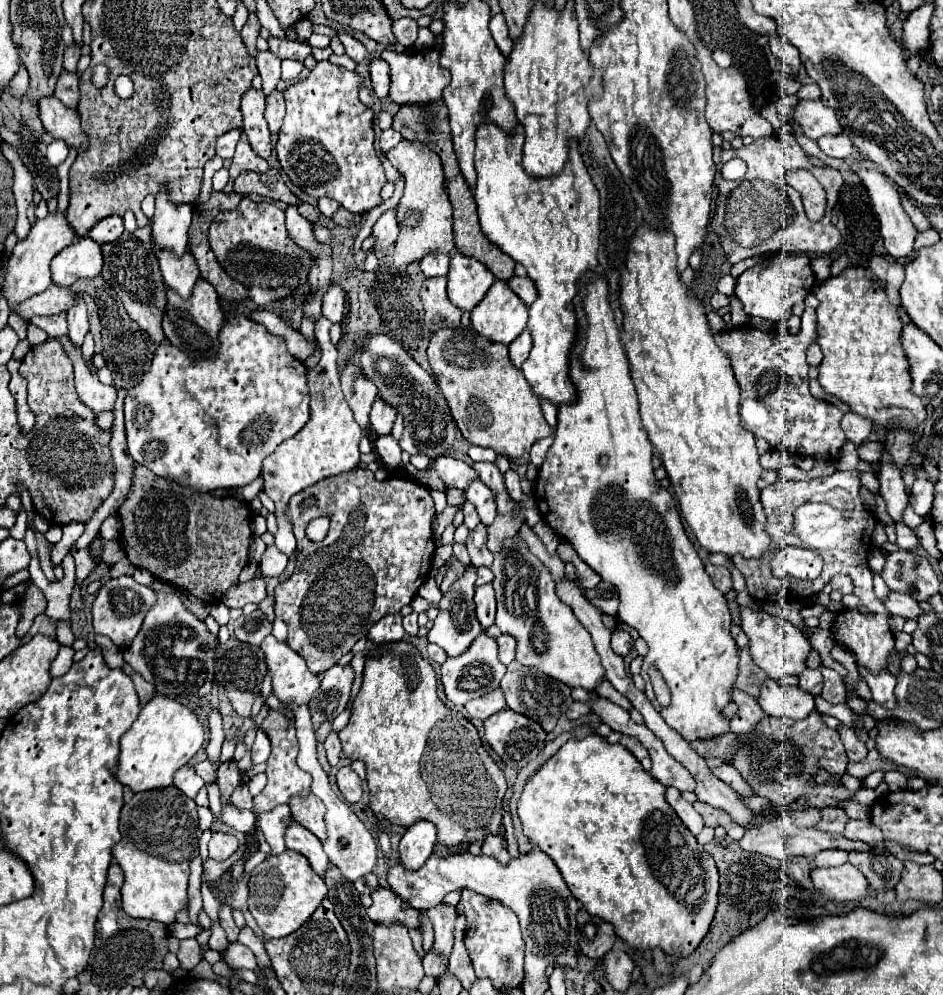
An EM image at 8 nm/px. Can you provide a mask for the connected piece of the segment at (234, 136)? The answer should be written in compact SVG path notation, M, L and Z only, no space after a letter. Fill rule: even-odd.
M230 130L230 132L222 134L218 138L218 144L216 144L216 154L224 160L232 160L238 140L240 140L240 130Z

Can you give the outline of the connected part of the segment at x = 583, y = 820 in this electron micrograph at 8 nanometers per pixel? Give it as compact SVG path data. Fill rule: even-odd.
M590 734L584 740L568 740L558 754L554 754L524 786L524 792L520 796L518 802L518 816L522 820L524 826L524 834L530 838L530 842L534 846L538 846L542 852L546 852L554 864L558 866L566 886L570 888L570 892L582 902L582 906L598 918L604 918L604 922L612 922L616 936L622 938L630 948L634 950L646 950L646 948L662 948L666 954L670 956L688 956L692 954L700 942L704 940L704 934L708 934L712 918L716 914L716 902L718 902L718 868L716 862L712 858L712 854L708 852L700 852L698 850L698 842L692 836L692 832L688 832L688 828L684 826L684 822L678 818L678 814L672 810L672 806L666 802L664 798L666 786L656 782L656 778L652 778L642 766L640 762L632 756L632 752L628 752L624 746L620 744L608 744L606 738L598 736L598 734Z

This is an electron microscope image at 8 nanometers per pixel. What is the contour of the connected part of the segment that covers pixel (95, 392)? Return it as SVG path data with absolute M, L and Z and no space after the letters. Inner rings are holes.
M62 336L62 342L64 342L64 348L66 348L68 356L74 362L74 380L76 380L78 398L86 402L86 406L94 412L96 418L102 412L112 410L114 408L114 400L116 400L116 390L110 388L110 386L104 386L98 380L98 376L94 376L94 374L88 372L84 360L82 360L80 348L74 350L74 344L72 344L72 340L68 336Z

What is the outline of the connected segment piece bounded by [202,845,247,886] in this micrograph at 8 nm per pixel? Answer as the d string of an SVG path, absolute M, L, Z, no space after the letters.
M243 845L232 855L232 858L228 858L228 862L216 862L212 858L208 858L202 866L204 866L204 872L202 872L202 880L210 886L214 880L218 880L228 868L232 868L237 859L246 851L247 846Z

